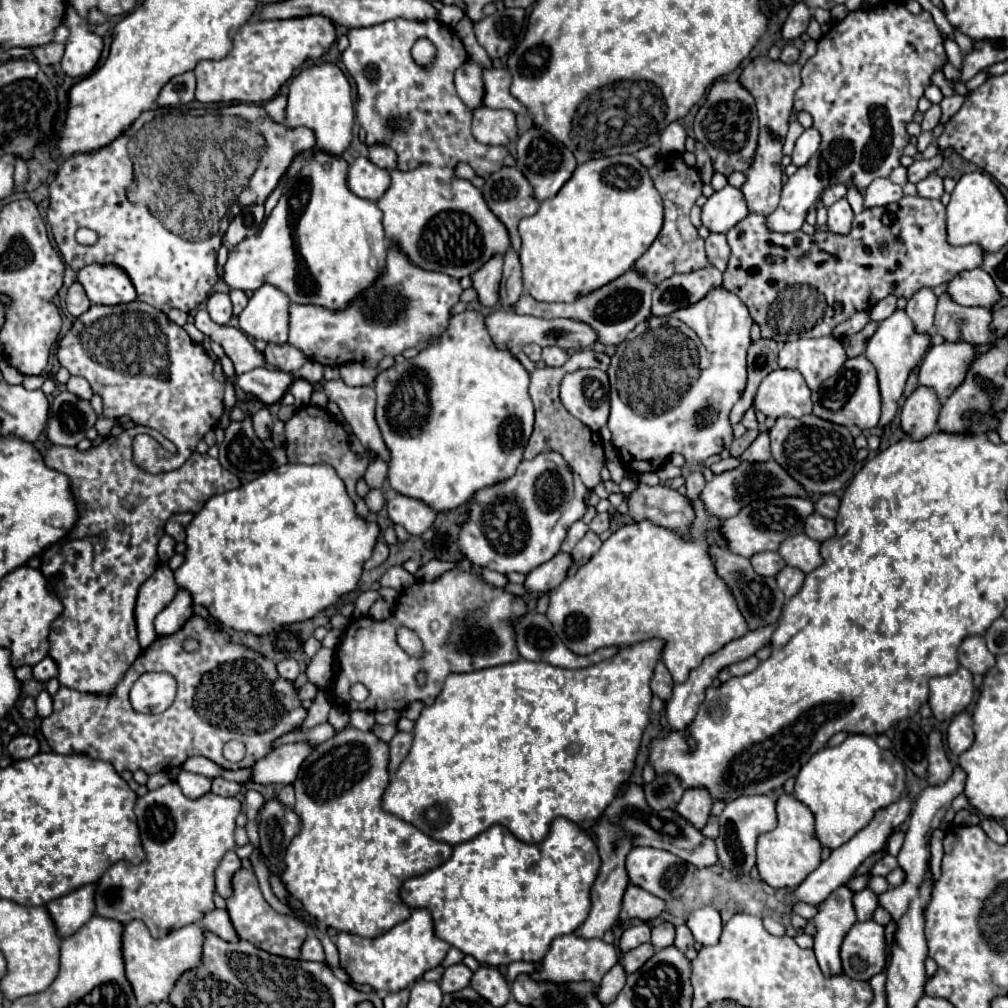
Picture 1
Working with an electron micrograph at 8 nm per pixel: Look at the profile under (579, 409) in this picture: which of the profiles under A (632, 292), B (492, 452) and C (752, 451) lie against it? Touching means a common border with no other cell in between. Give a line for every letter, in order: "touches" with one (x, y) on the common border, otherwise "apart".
A: apart
B: apart
C: apart

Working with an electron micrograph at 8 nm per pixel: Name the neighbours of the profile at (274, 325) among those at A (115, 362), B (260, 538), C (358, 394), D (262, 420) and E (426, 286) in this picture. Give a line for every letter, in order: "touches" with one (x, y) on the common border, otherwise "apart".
A: apart
B: apart
C: apart
D: apart
E: touches (288, 321)

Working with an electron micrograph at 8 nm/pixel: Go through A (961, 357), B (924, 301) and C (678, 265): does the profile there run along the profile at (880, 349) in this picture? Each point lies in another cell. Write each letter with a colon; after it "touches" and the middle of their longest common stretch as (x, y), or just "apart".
A: touches (923, 356)
B: touches (913, 323)
C: apart

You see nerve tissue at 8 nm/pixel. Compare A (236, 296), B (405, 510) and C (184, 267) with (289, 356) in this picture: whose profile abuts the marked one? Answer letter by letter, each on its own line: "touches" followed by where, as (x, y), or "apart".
A: apart
B: apart
C: apart

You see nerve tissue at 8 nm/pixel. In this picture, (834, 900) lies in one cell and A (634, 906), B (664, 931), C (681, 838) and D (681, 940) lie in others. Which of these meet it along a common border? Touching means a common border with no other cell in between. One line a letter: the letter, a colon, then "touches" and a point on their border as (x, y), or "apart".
A: apart
B: apart
C: apart
D: apart

